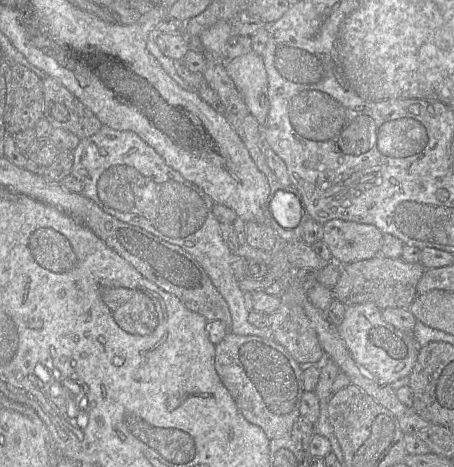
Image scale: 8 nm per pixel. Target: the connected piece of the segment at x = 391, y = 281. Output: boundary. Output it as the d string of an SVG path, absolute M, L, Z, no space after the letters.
M378 255L372 259L341 265L340 277L331 289L335 300L345 306L373 303L380 310L386 308L408 309L417 296L417 285L425 268L420 263L391 259Z

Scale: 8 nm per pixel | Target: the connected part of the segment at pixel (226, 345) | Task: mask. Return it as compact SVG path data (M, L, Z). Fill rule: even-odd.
M229 331L221 342L215 345L214 363L221 382L248 422L260 427L269 440L290 435L294 422L300 416L300 402L304 392L303 370L282 345L273 338L237 335Z

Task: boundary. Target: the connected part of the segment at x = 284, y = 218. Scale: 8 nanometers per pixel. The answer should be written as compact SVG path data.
M276 191L266 206L275 221L284 228L297 226L302 218L302 200L290 191Z

